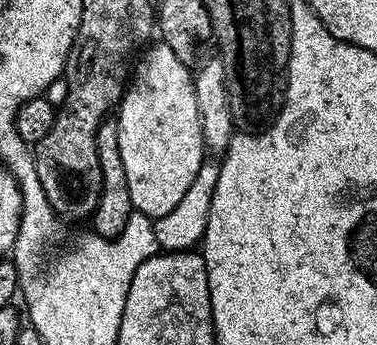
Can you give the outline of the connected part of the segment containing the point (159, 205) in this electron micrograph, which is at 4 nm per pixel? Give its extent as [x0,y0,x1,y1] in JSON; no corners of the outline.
[115,44,207,220]

